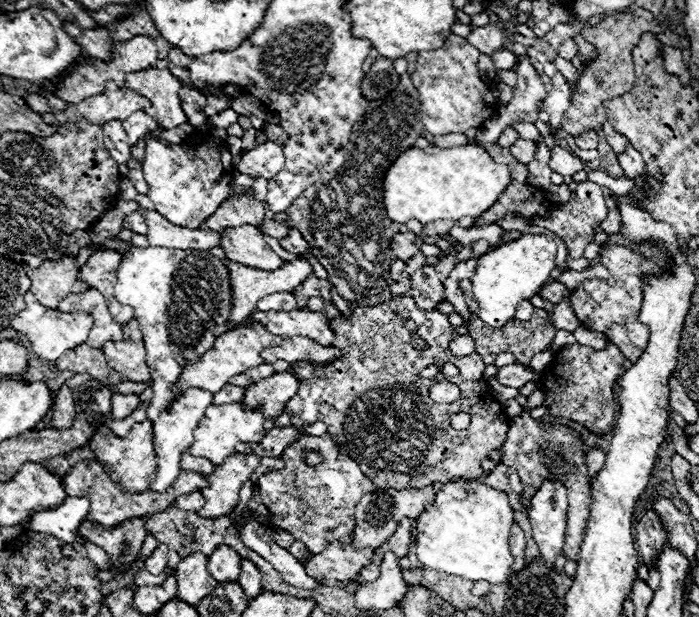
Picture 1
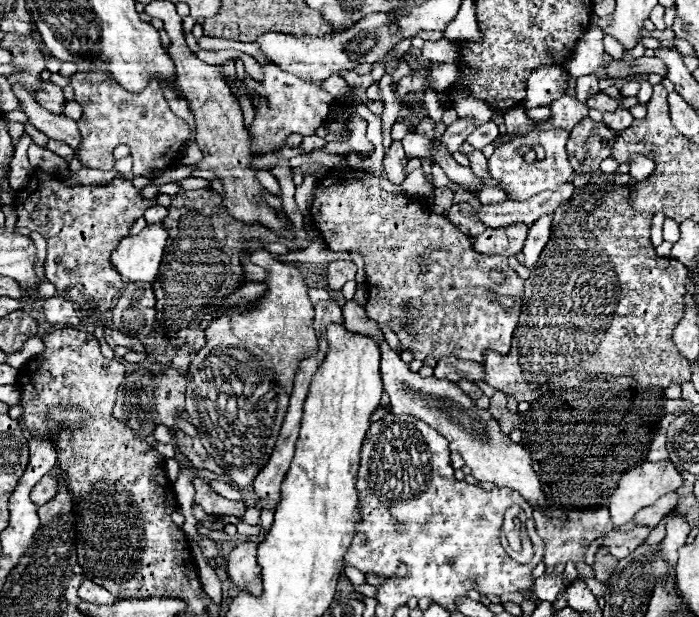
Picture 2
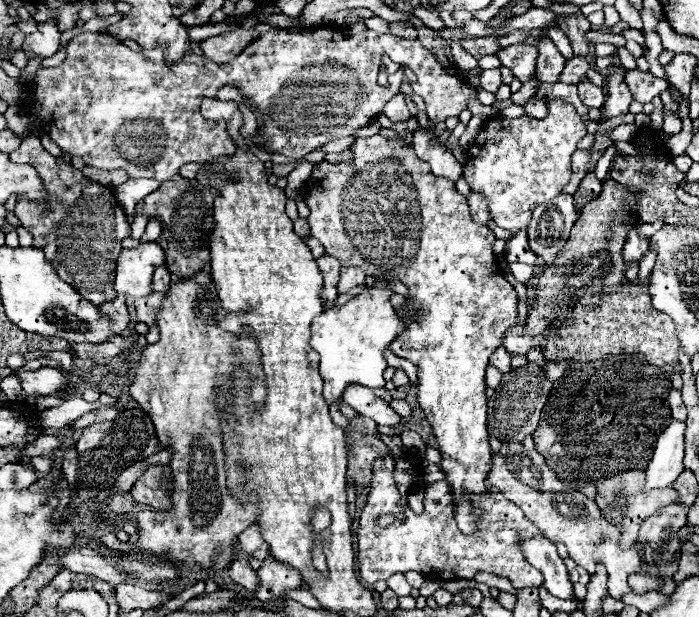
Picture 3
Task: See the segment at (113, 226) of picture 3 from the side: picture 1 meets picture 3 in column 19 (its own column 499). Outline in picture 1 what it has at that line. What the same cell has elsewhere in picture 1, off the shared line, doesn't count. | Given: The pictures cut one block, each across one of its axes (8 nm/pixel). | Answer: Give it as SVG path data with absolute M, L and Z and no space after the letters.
M486 144L484 148L486 148L488 154L494 158L494 162L508 164L508 168L510 168L510 172L512 172L512 182L508 184L508 188L504 190L504 194L498 198L498 202L496 202L490 210L486 210L486 212L480 216L480 220L476 222L476 226L486 226L486 224L490 224L490 222L496 222L496 220L500 220L504 214L508 214L508 212L514 212L514 214L522 216L524 220L532 220L532 218L534 218L534 224L536 224L536 226L544 226L546 230L554 232L556 236L560 236L560 238L564 240L564 244L566 244L566 248L568 248L568 254L570 254L572 258L580 258L582 252L584 252L584 248L586 248L586 244L590 244L590 242L594 240L594 228L596 228L596 226L606 218L606 214L608 214L608 208L606 208L606 204L604 204L604 196L602 196L600 186L594 184L594 182L590 182L590 180L588 180L588 182L582 182L582 184L580 184L580 198L576 198L576 202L564 204L564 206L562 206L562 204L556 206L556 204L552 204L552 202L544 196L542 190L538 190L538 188L534 188L534 186L530 186L530 184L526 182L526 172L528 172L526 166L520 164L518 160L514 160L508 148L498 148L496 144Z

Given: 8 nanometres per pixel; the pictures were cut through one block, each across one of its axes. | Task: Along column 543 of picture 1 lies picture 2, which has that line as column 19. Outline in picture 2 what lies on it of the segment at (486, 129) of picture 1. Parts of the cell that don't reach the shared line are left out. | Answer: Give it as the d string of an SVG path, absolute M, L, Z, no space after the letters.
M12 84L12 92L22 102L22 112L28 116L30 126L34 126L38 132L44 132L52 140L70 144L74 150L80 146L80 134L72 118L44 110L22 84Z

